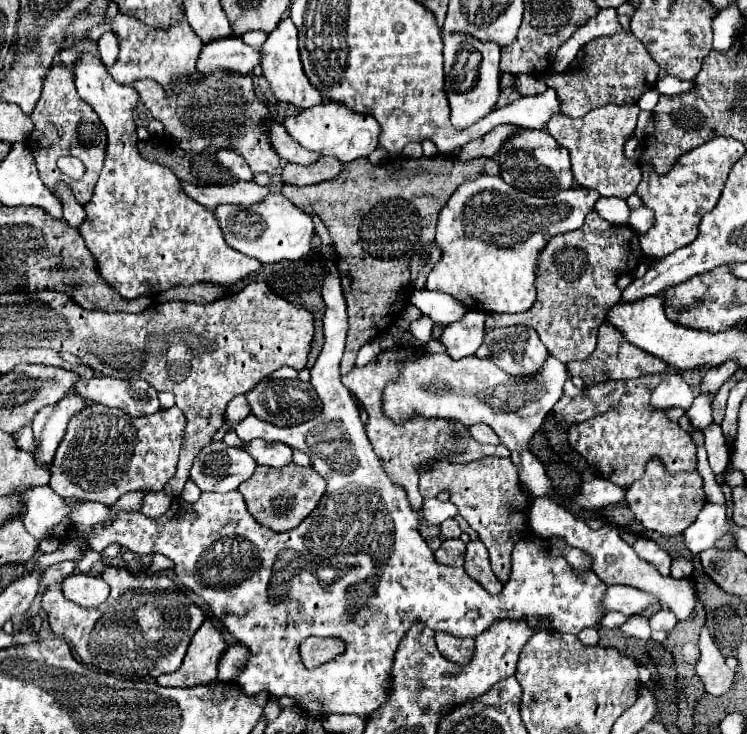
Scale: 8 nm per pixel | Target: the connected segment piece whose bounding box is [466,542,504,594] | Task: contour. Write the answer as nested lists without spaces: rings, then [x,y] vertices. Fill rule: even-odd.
[[[470,542],[466,546],[466,572],[470,578],[474,578],[488,594],[500,594],[504,584],[496,578],[496,574],[490,568],[488,550],[482,542]]]

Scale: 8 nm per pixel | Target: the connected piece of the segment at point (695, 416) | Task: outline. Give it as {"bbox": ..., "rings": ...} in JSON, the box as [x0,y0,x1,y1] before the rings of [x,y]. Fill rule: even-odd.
{"bbox":[686,394,712,430],"rings":[[[698,394],[692,406],[686,410],[692,426],[698,430],[706,430],[712,424],[712,398],[706,394]]]}

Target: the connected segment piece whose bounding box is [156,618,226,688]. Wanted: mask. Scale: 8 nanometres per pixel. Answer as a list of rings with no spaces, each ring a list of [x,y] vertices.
[[[206,618],[192,636],[182,666],[172,674],[158,676],[156,682],[160,686],[178,686],[178,688],[192,688],[198,684],[214,682],[218,676],[218,660],[224,648],[226,644],[222,634]]]

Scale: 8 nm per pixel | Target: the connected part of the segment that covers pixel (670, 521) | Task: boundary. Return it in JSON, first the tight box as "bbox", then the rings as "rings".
{"bbox":[626,464,706,536],"rings":[[[650,464],[646,474],[626,490],[626,502],[634,512],[634,518],[638,518],[644,524],[644,528],[666,536],[676,536],[682,534],[696,520],[698,512],[706,502],[706,496],[698,472],[670,476],[664,474],[664,470],[658,464]]]}

